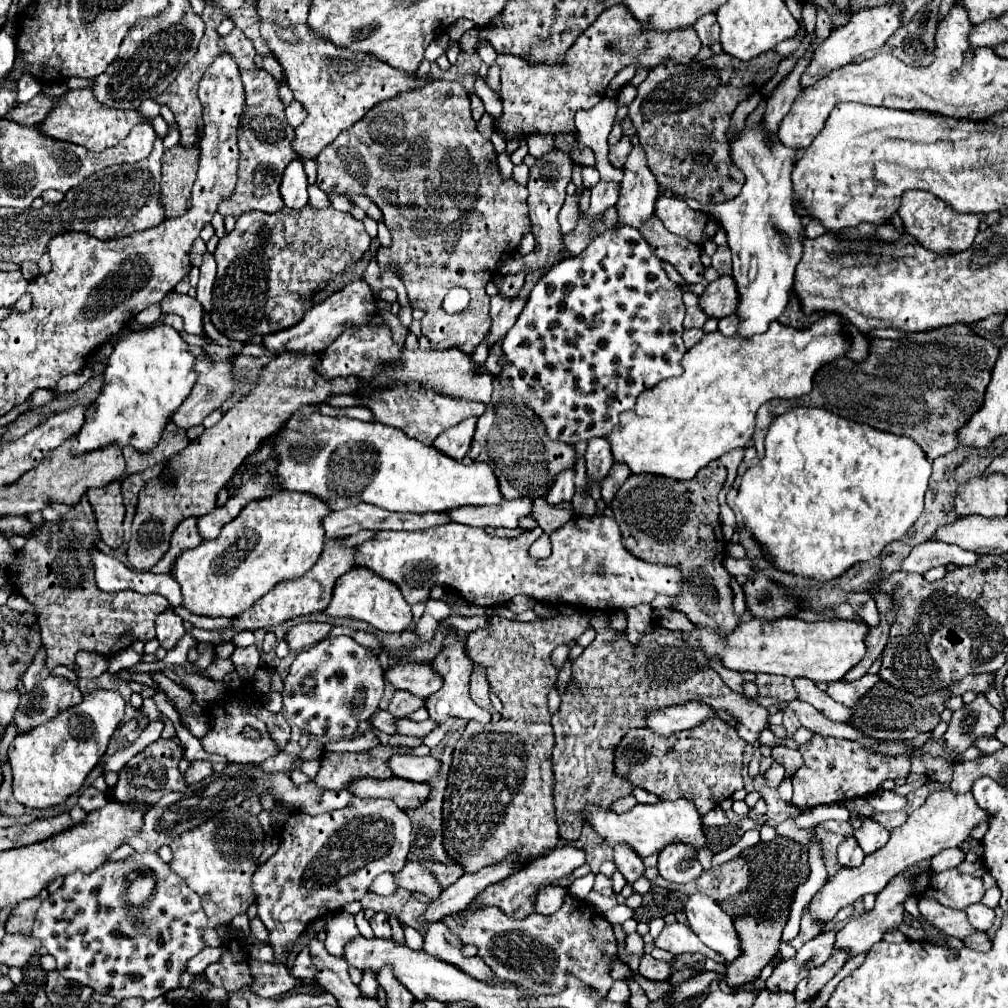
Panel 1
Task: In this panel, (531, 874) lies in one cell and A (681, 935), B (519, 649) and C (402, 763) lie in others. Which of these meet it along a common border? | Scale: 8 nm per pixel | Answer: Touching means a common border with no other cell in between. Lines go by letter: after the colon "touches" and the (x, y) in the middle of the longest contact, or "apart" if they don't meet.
A: apart
B: touches (536, 857)
C: apart

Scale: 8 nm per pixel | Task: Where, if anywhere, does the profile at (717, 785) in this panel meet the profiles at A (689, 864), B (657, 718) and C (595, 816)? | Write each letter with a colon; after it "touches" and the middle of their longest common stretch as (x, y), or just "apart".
A: apart
B: touches (678, 731)
C: touches (687, 800)

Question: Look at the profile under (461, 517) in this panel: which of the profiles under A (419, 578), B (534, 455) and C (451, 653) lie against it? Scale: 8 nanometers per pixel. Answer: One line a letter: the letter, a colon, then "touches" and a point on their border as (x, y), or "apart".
A: touches (466, 525)
B: touches (520, 497)
C: apart

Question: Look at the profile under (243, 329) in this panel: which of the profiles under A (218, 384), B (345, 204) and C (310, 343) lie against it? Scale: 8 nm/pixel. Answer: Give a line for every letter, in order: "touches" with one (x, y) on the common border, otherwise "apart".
A: apart
B: touches (339, 210)
C: touches (291, 325)

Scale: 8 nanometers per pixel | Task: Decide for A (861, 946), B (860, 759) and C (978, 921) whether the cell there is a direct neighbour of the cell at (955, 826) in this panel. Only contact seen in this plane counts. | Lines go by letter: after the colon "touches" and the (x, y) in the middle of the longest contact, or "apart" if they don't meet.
A: touches (887, 884)
B: apart
C: apart

